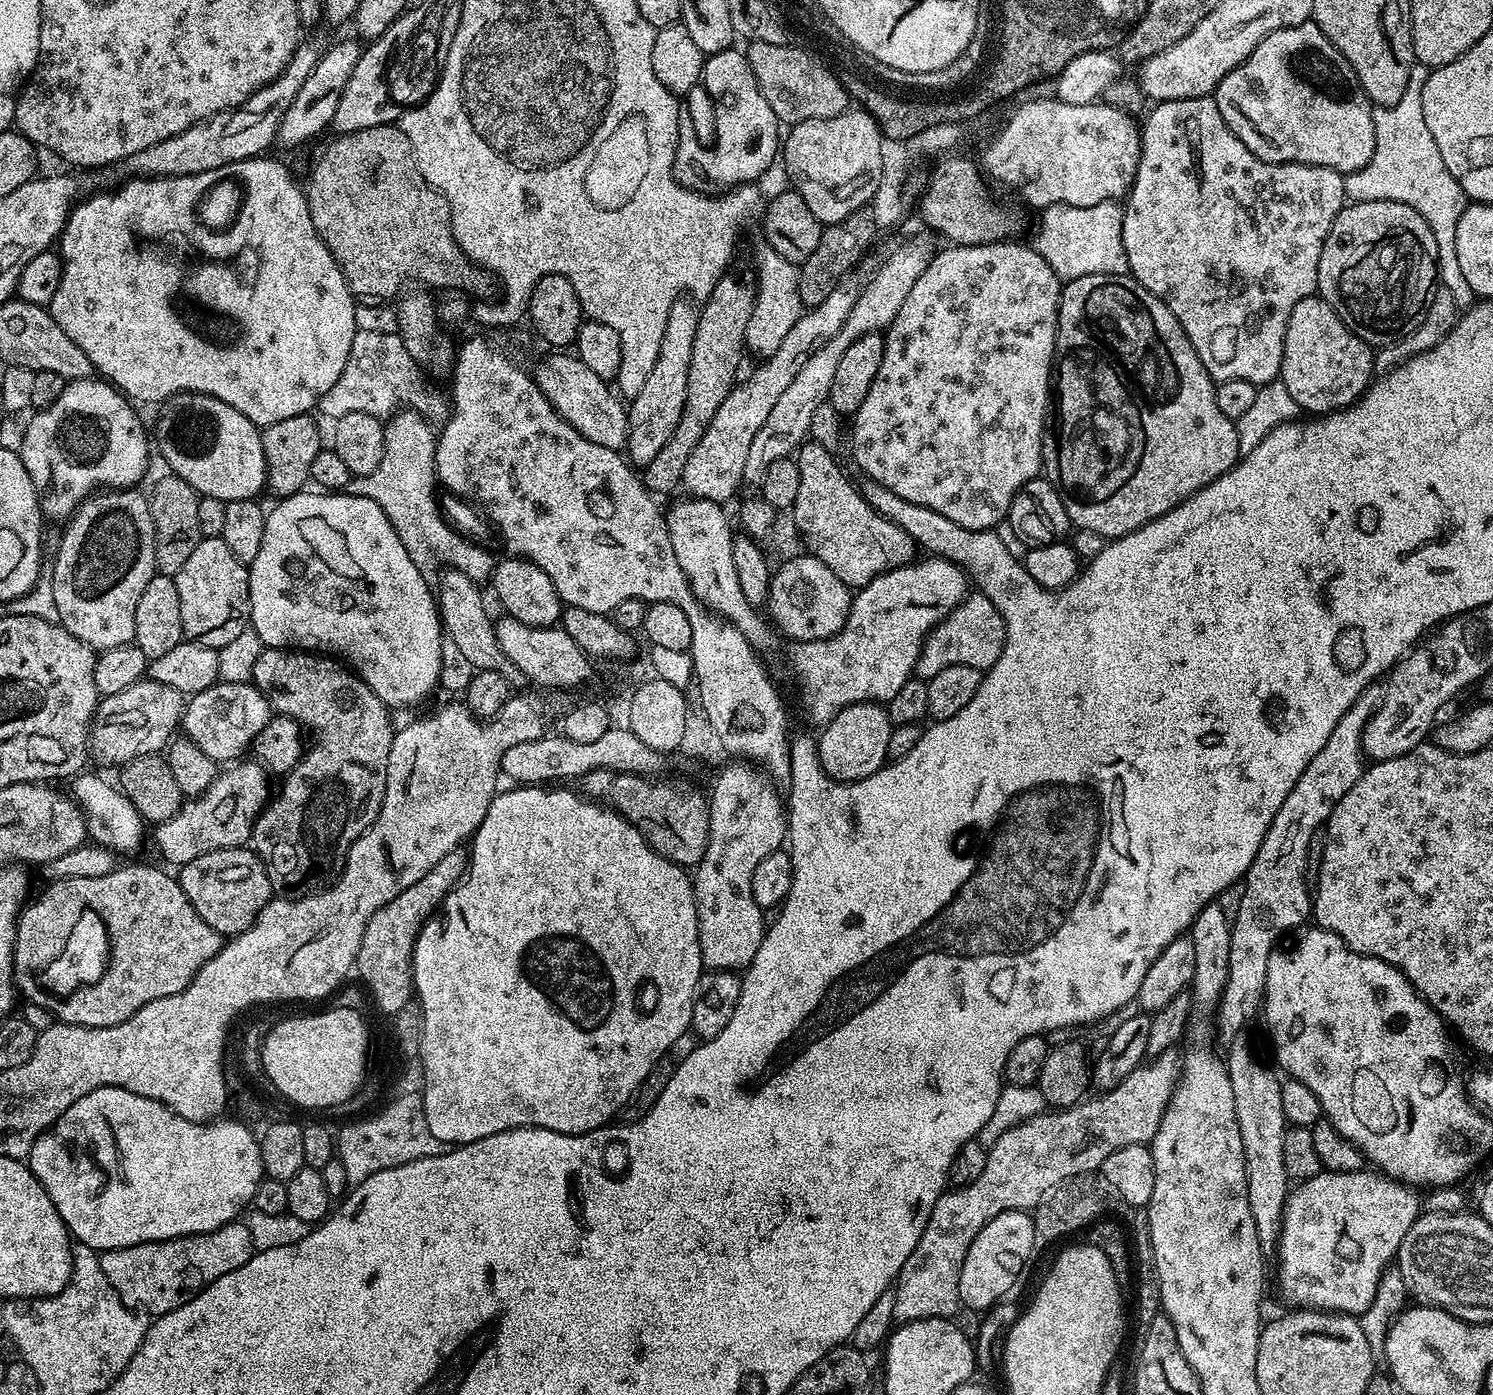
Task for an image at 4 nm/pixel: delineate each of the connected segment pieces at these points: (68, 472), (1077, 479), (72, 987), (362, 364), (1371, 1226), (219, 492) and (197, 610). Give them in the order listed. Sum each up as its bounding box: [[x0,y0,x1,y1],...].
[[19,378,150,522],[1040,274,1242,538],[12,864,222,1028],[316,329,451,428],[1276,1170,1421,1317],[154,392,268,501],[175,536,250,649]]

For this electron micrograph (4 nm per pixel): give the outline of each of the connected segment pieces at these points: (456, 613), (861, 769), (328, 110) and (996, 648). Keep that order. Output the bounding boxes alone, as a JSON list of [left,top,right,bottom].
[[438,570,526,690],[814,701,893,784],[276,39,362,148],[915,591,1003,682]]

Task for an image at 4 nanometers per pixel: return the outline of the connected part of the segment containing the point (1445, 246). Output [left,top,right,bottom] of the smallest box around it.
[1344,64,1474,310]

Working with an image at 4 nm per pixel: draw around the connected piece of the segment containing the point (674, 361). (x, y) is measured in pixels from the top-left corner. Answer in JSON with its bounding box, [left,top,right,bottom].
[626,298,700,466]

